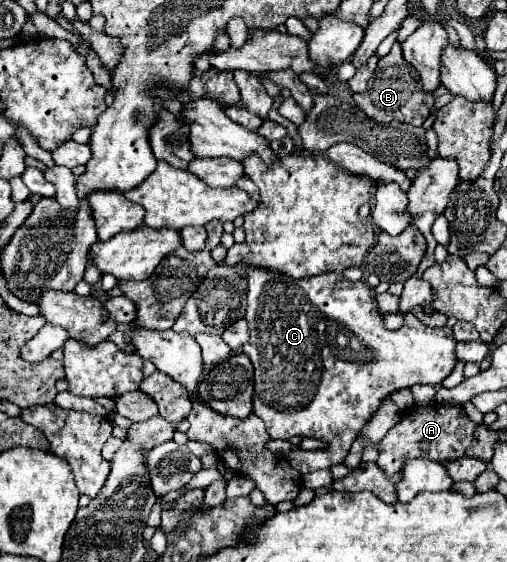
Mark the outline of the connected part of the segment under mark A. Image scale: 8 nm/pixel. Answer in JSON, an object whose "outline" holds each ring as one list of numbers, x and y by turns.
{"outline":[[433,404,433,406,417,406,411,408,399,424,395,424,387,436,381,440,381,452,379,452,379,468,393,476,401,470,401,466,411,458,427,458,433,462,441,460,457,460,463,456,463,452,473,442,473,432,477,424,465,414,461,406,445,406,445,404]]}

